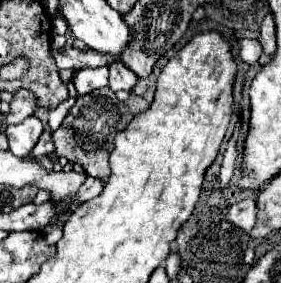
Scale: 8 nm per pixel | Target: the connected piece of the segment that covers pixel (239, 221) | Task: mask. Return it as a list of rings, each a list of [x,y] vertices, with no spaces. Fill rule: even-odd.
[[[245,199],[229,207],[229,221],[241,227],[243,231],[251,231],[257,223],[257,205],[255,199]]]

